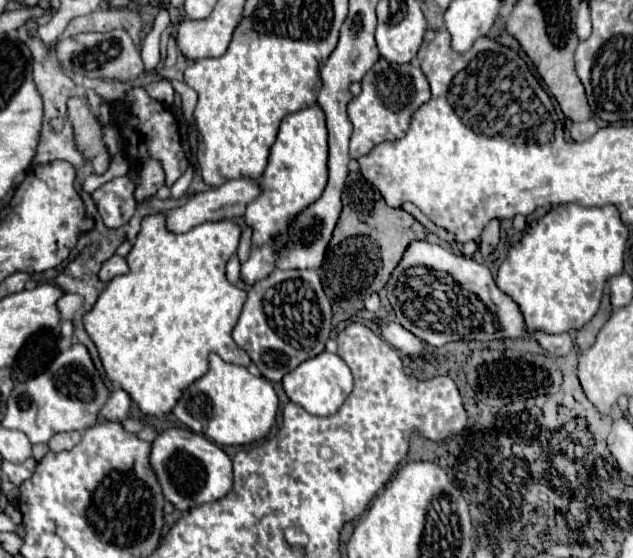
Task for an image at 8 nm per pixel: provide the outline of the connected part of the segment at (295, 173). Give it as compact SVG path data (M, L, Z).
M319 105L289 113L283 117L277 139L269 153L269 163L259 179L261 195L253 199L245 209L245 223L251 227L251 255L241 265L241 281L245 285L255 285L257 281L271 275L275 269L277 253L273 251L275 235L283 235L289 223L321 197L327 183L327 129L325 115Z

